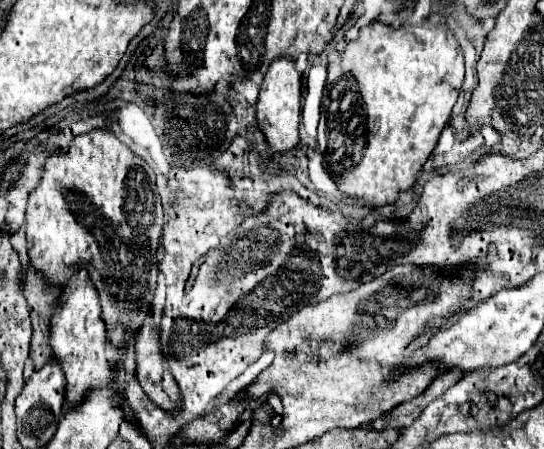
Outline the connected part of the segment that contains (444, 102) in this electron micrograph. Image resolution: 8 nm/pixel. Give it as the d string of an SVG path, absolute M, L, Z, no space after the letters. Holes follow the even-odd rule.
M370 24L364 28L360 30L358 40L348 42L346 52L342 54L342 62L328 66L328 82L322 96L318 124L318 150L324 156L326 170L336 182L338 190L358 204L378 210L386 204L394 204L400 192L406 192L414 186L418 172L436 148L440 132L448 124L464 84L464 52L454 32L446 32L442 26L404 26L398 32L384 24ZM348 110L350 134L346 136L344 124L348 128ZM346 148L352 150L352 154L344 154Z

